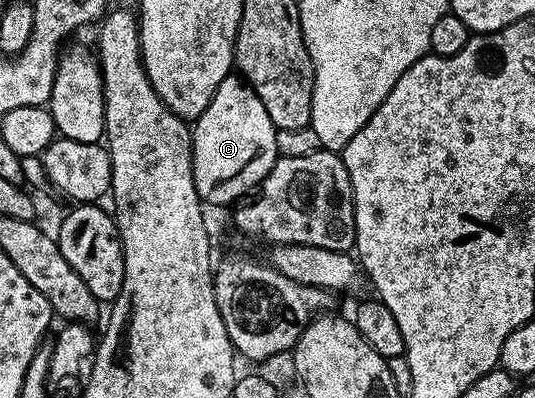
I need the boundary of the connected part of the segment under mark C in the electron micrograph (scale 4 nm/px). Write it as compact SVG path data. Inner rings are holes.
M242 76L225 77L217 86L217 94L213 94L213 102L191 128L193 178L200 201L207 206L242 201L258 189L279 157L277 129L269 118L269 110L261 106L261 98Z

